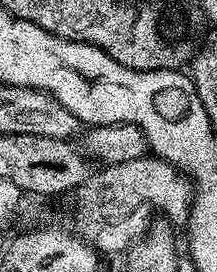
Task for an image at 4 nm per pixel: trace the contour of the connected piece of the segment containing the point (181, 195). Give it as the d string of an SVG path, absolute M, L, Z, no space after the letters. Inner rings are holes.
M148 154L133 162L106 165L99 171L73 193L78 231L88 244L95 247L96 252L126 253L151 227L156 219L155 212L164 212L168 216L164 217L172 225L186 225L187 216L191 213L193 185L184 173L169 162Z

